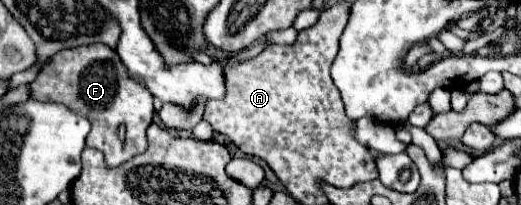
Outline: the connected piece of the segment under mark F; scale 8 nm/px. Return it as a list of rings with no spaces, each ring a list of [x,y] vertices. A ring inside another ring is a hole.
[[[103,43],[81,45],[57,51],[39,71],[37,79],[27,85],[31,99],[43,103],[61,103],[71,111],[89,119],[91,131],[87,147],[95,147],[105,155],[107,167],[119,167],[135,155],[147,151],[147,127],[153,119],[153,95],[127,75],[119,55]],[[119,125],[125,125],[125,139],[119,139]]]

